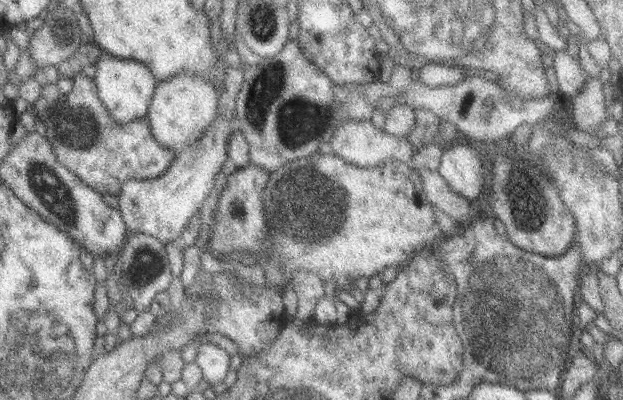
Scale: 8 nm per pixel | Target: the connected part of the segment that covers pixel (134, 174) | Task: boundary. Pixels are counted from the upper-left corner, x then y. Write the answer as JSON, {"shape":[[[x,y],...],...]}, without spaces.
{"shape":[[[80,73],[73,78],[72,90],[58,98],[56,105],[43,118],[48,142],[58,165],[77,176],[88,188],[117,196],[125,180],[146,180],[162,175],[170,166],[173,154],[154,141],[146,116],[116,125],[98,101],[93,79]]]}

